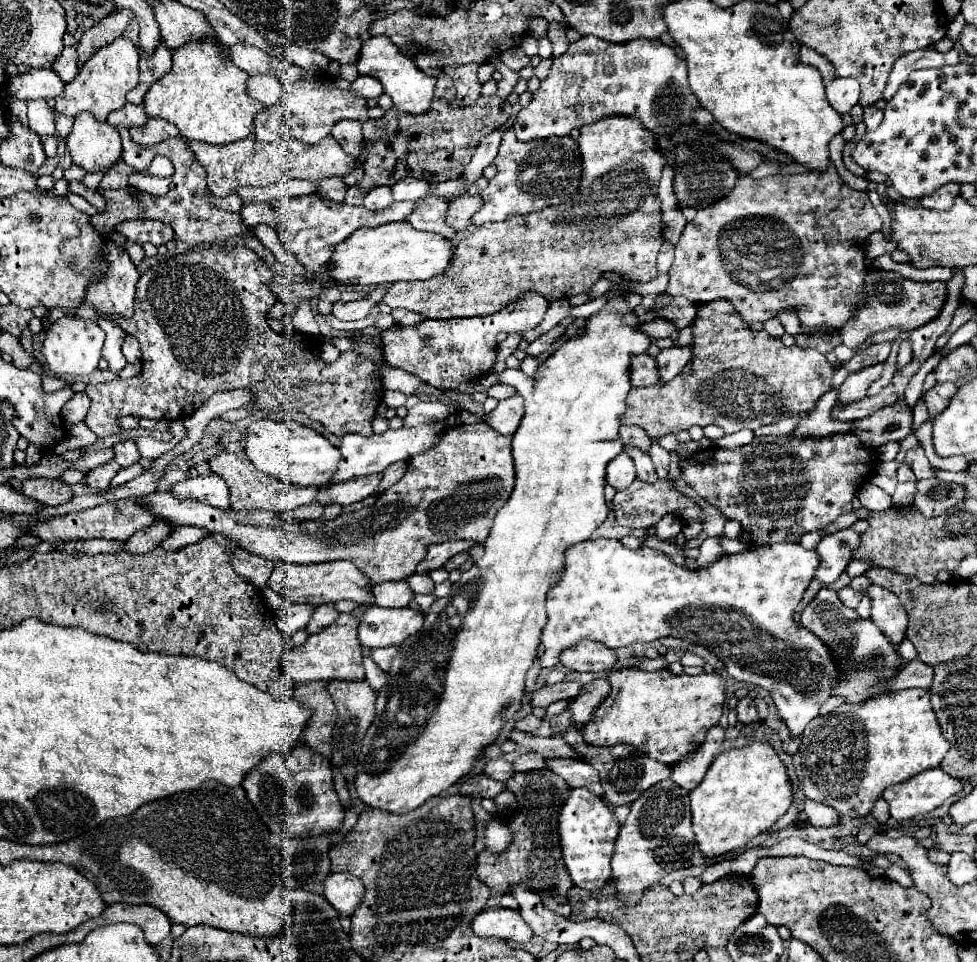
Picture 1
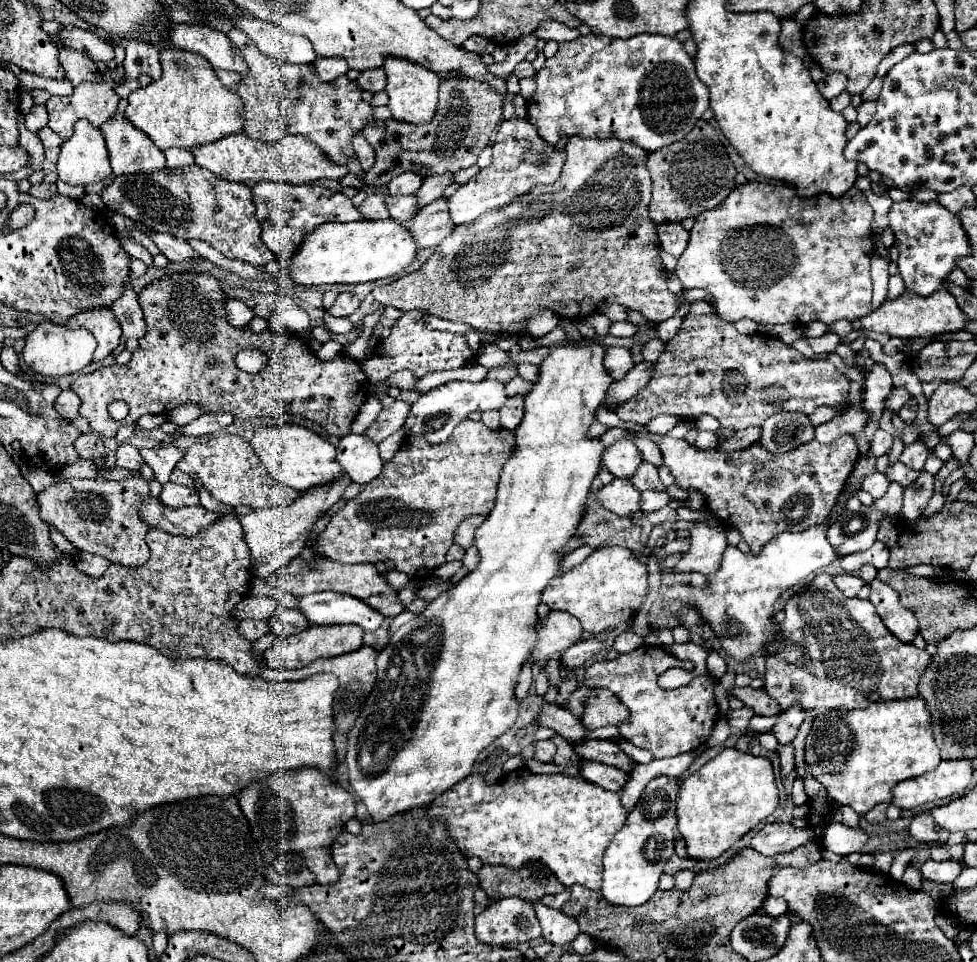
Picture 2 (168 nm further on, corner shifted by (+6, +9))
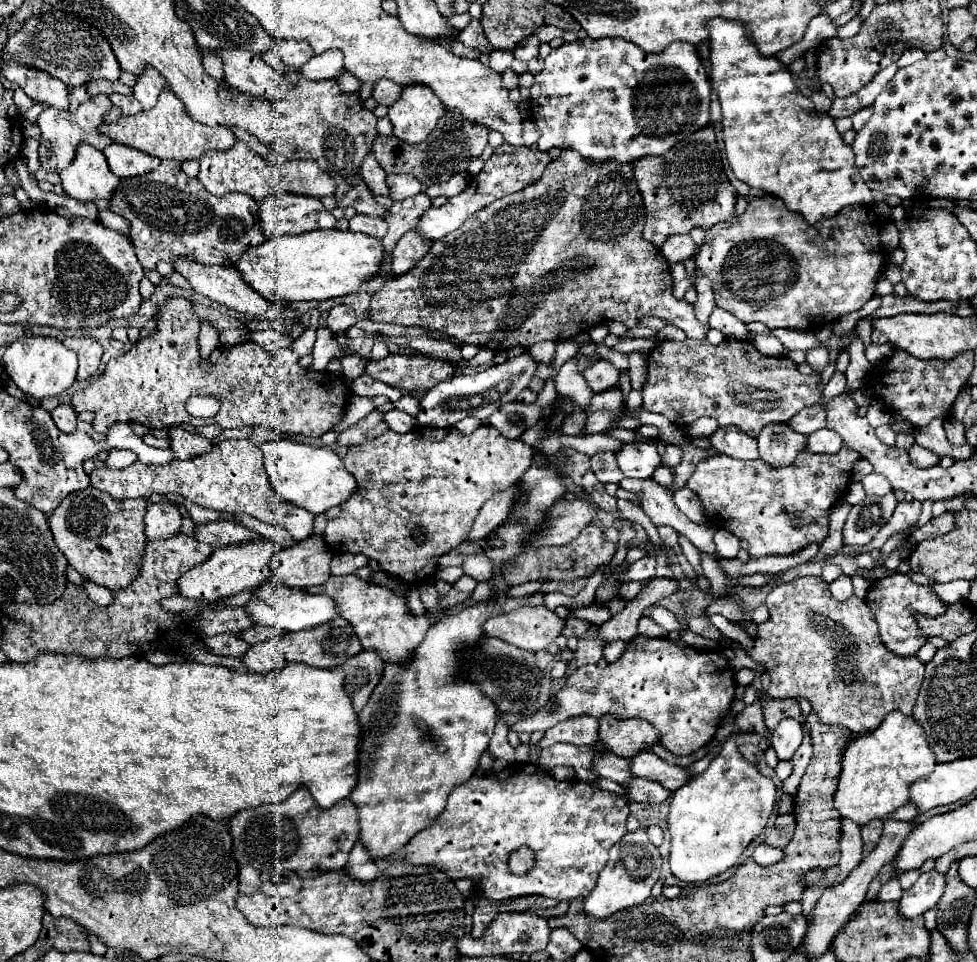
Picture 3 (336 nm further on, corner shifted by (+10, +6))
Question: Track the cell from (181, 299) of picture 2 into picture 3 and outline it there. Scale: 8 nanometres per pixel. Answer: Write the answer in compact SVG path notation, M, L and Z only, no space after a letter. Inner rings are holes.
M167 298L159 304L155 318L155 332L133 344L127 354L109 360L105 372L95 382L71 396L75 412L87 410L95 414L93 430L103 436L113 424L137 422L151 430L179 424L219 424L222 432L213 439L215 444L225 439L249 440L255 426L285 434L301 434L305 430L305 436L319 438L339 424L349 408L351 394L347 380L329 372L301 368L299 356L291 348L273 354L255 342L219 346L211 352L213 370L201 372L197 366L201 320L193 312L189 298ZM191 396L215 396L221 402L219 414L211 420L193 418L185 410L185 402Z

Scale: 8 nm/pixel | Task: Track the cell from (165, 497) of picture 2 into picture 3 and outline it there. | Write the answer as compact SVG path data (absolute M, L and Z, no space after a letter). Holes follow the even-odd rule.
M153 502L145 514L147 538L169 538L181 528L179 508L171 502Z

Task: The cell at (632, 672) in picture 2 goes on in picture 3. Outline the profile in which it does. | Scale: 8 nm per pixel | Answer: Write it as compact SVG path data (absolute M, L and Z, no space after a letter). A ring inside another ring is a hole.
M637 636L633 638L623 656L607 664L605 668L587 664L579 666L575 674L567 676L565 686L555 694L555 702L547 702L541 710L537 710L533 716L521 718L511 726L513 732L535 732L535 730L549 730L559 722L577 718L577 716L595 716L601 718L605 714L613 714L615 718L643 718L647 720L657 732L659 732L659 744L669 750L675 756L687 756L709 744L725 720L731 702L733 702L733 690L735 690L735 680L733 680L733 670L729 662L717 654L717 652L697 652L697 648L691 648L683 642L673 642L669 638L647 638L647 636Z

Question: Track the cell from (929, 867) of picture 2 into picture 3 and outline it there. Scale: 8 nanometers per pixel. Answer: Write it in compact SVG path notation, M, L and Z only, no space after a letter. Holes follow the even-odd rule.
M937 870L923 872L919 880L909 890L903 892L899 900L899 910L905 918L915 918L933 908L943 892L945 892L945 874Z

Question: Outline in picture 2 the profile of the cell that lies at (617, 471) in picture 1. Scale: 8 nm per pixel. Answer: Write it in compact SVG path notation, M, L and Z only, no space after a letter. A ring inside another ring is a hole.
M629 439L615 441L603 453L603 465L615 477L631 477L641 463L643 463L643 455L641 455L641 451L637 451L637 447Z

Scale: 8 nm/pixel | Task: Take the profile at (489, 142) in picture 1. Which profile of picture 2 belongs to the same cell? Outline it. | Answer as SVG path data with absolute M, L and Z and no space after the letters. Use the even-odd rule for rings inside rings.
M443 173L443 175L429 175L423 179L423 185L419 187L419 191L415 193L417 195L417 209L429 205L431 201L439 199L443 189L447 185L453 183L453 173Z

